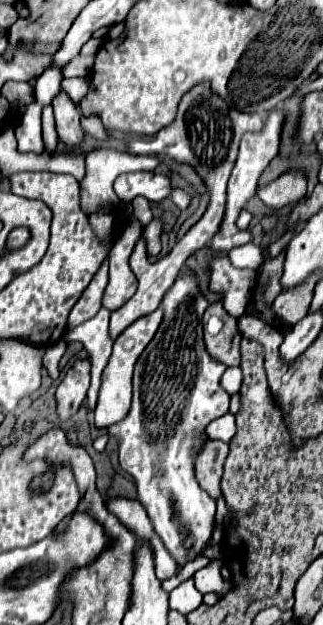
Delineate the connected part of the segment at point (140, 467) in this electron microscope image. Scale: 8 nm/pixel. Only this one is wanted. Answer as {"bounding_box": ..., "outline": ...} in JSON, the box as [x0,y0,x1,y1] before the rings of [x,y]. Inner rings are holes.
{"bounding_box":[107,268,229,566],"outline":[[[191,268],[181,270],[173,286],[165,292],[161,308],[165,312],[163,322],[159,324],[157,334],[151,340],[149,350],[141,354],[133,374],[133,404],[125,420],[107,428],[111,436],[117,438],[119,444],[119,464],[127,470],[137,484],[139,502],[145,506],[155,532],[163,540],[169,554],[183,566],[187,560],[193,560],[207,544],[213,532],[215,522],[215,502],[209,504],[209,494],[199,488],[193,474],[193,452],[199,450],[201,440],[207,438],[205,428],[211,420],[223,416],[229,410],[229,394],[221,390],[219,380],[227,366],[215,362],[203,344],[203,312],[209,306],[207,298],[201,292],[197,274]]]}

